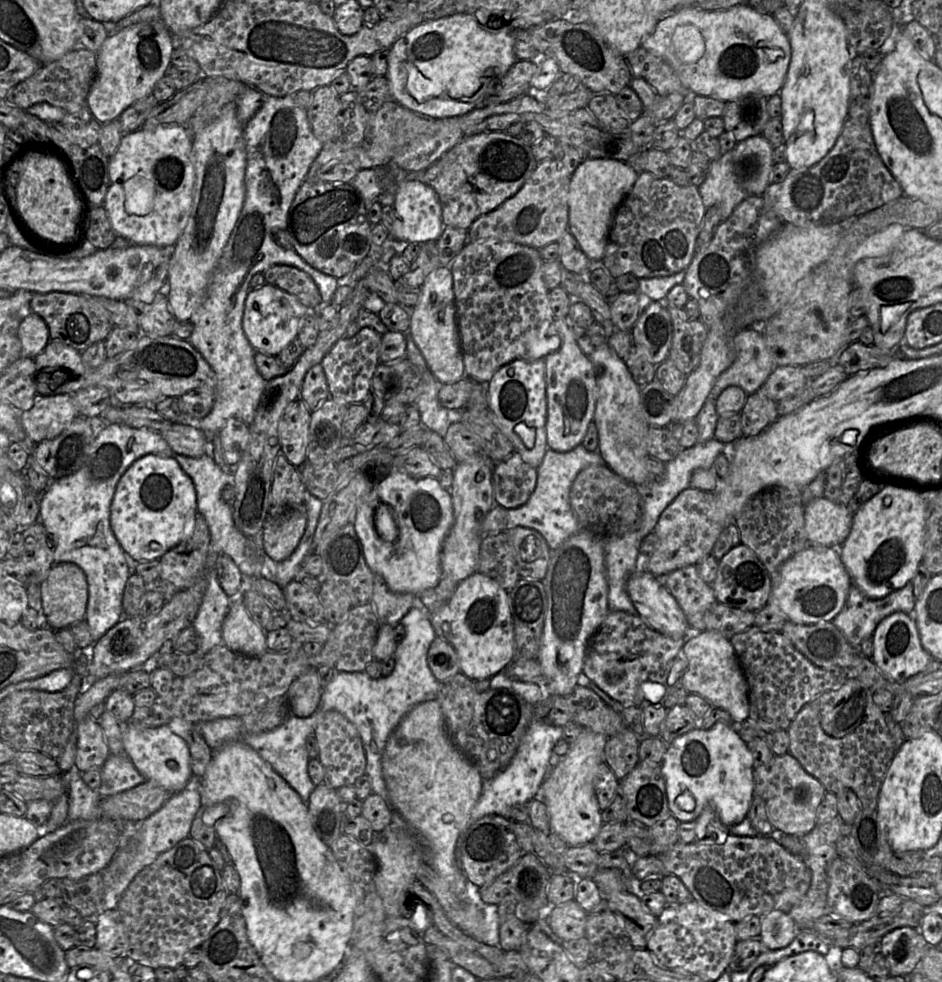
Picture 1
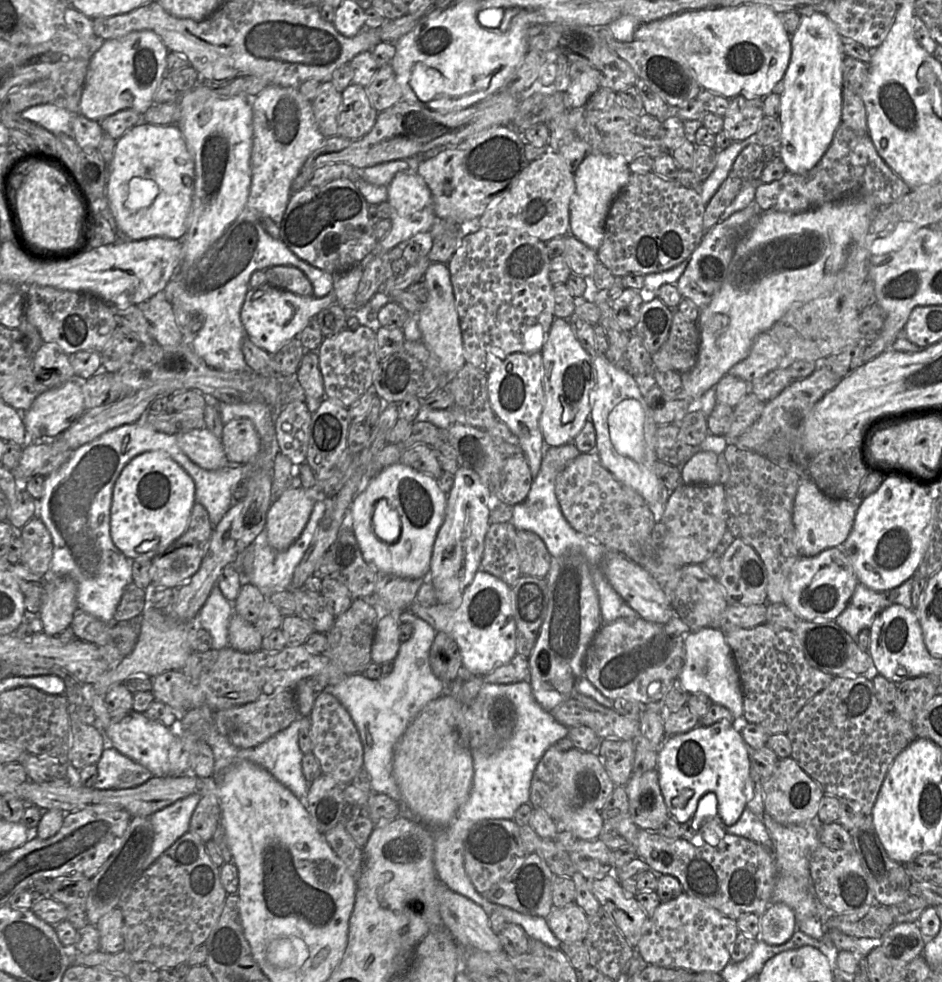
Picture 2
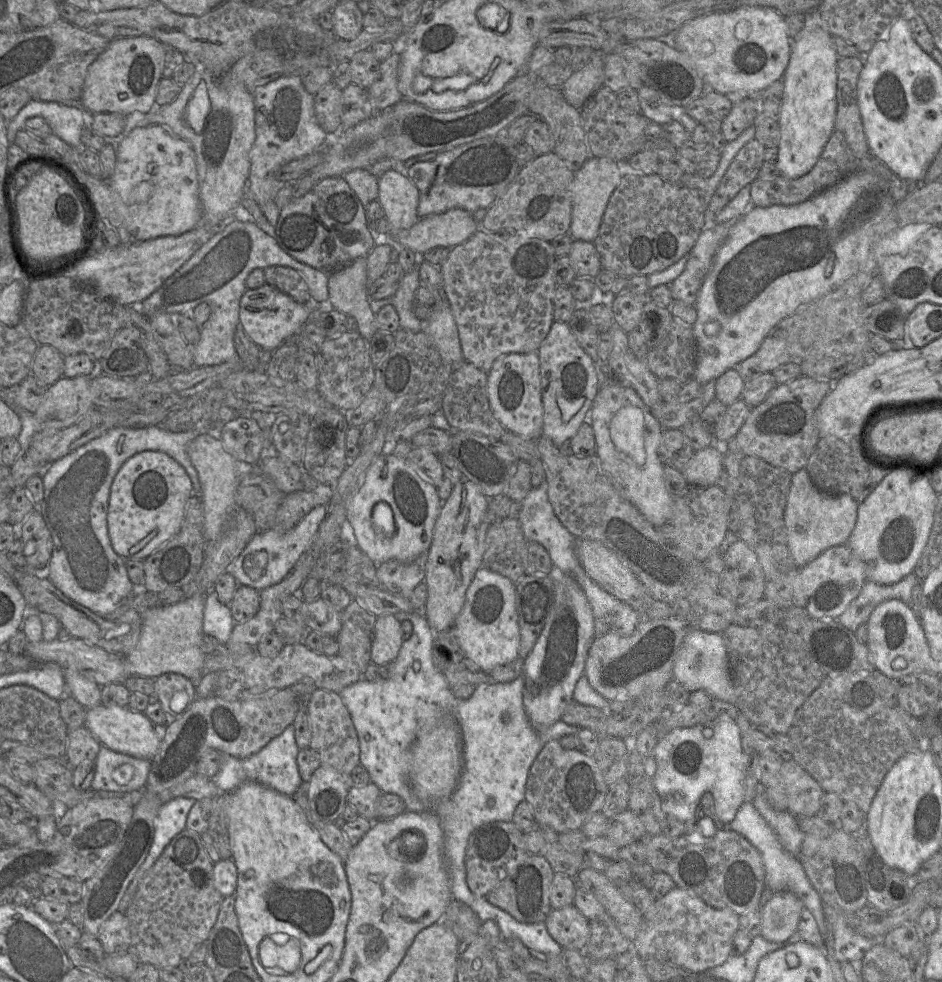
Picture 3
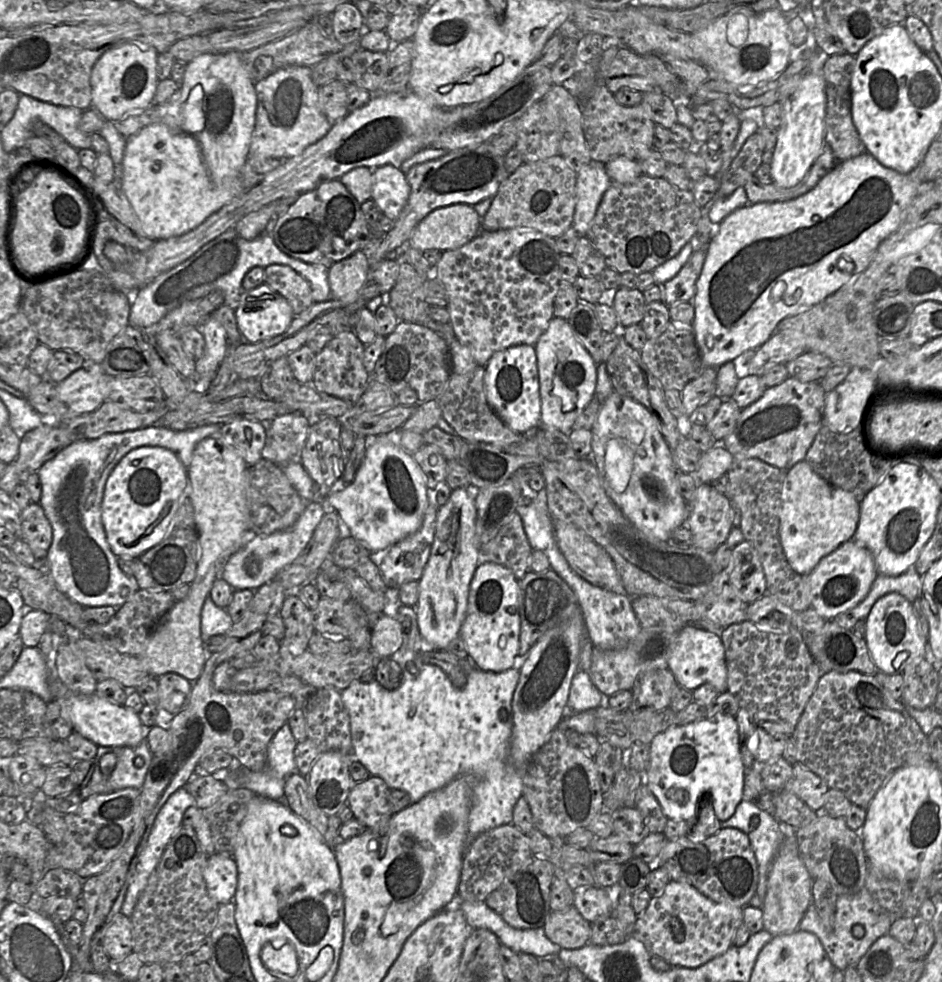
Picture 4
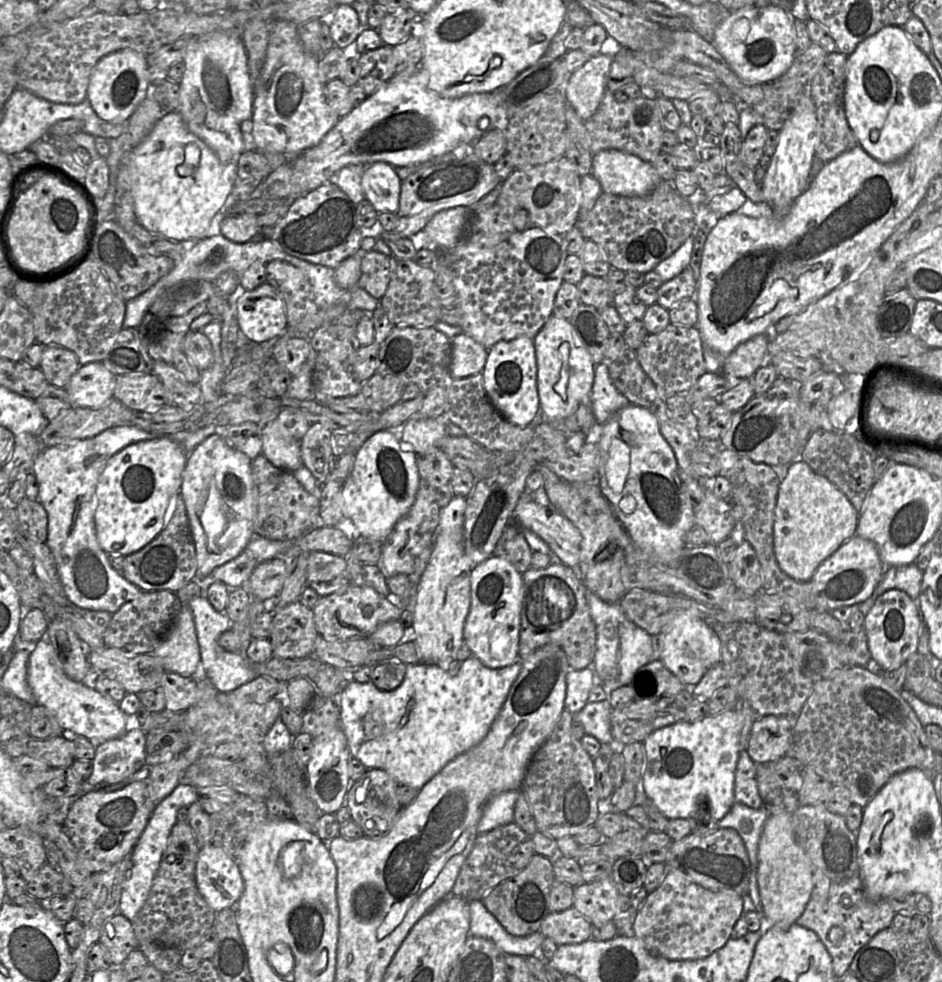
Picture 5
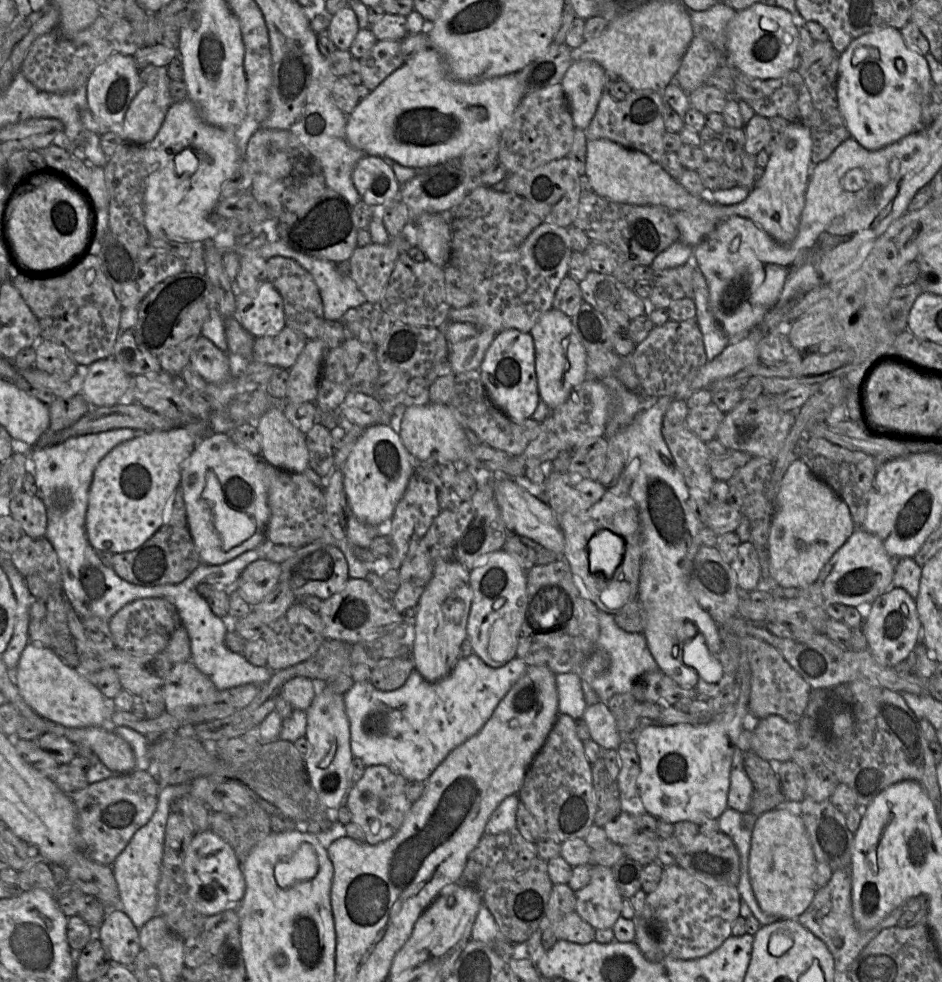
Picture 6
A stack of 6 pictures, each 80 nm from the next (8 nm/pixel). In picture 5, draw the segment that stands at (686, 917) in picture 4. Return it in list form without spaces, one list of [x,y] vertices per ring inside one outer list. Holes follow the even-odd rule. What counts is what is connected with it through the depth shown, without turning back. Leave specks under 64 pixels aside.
[[[678,869],[668,870],[663,883],[648,894],[645,904],[633,915],[634,936],[641,939],[653,957],[669,960],[699,960],[722,948],[731,938],[735,923],[743,916],[743,896],[733,891],[706,889]]]

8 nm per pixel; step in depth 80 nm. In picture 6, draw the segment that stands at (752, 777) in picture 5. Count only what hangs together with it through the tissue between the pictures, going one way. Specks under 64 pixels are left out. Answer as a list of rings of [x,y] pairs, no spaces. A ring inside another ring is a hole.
[[[735,749],[728,792],[728,807],[741,813],[750,812],[754,786],[744,768],[744,751]]]

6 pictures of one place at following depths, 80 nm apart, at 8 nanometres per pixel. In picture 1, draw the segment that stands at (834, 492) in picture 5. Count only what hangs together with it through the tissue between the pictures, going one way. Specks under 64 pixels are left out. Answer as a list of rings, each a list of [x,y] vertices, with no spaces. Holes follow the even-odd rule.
[[[825,496],[811,500],[804,507],[805,530],[810,545],[843,545],[852,526],[854,514]]]

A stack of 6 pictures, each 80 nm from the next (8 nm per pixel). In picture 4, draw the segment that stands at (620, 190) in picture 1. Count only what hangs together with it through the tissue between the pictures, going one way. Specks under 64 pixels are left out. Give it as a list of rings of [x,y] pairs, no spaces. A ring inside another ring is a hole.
[[[592,160],[577,172],[577,203],[572,229],[585,236],[605,191],[611,186],[605,163]]]

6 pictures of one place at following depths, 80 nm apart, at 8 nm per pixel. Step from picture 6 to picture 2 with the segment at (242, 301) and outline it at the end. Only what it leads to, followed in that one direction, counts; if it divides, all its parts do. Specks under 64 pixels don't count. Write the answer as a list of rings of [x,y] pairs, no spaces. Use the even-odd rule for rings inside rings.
[[[264,283],[248,290],[241,308],[240,318],[246,337],[257,347],[273,355],[284,344],[297,338],[312,317],[336,303],[337,299],[333,291],[322,298],[303,297]]]

